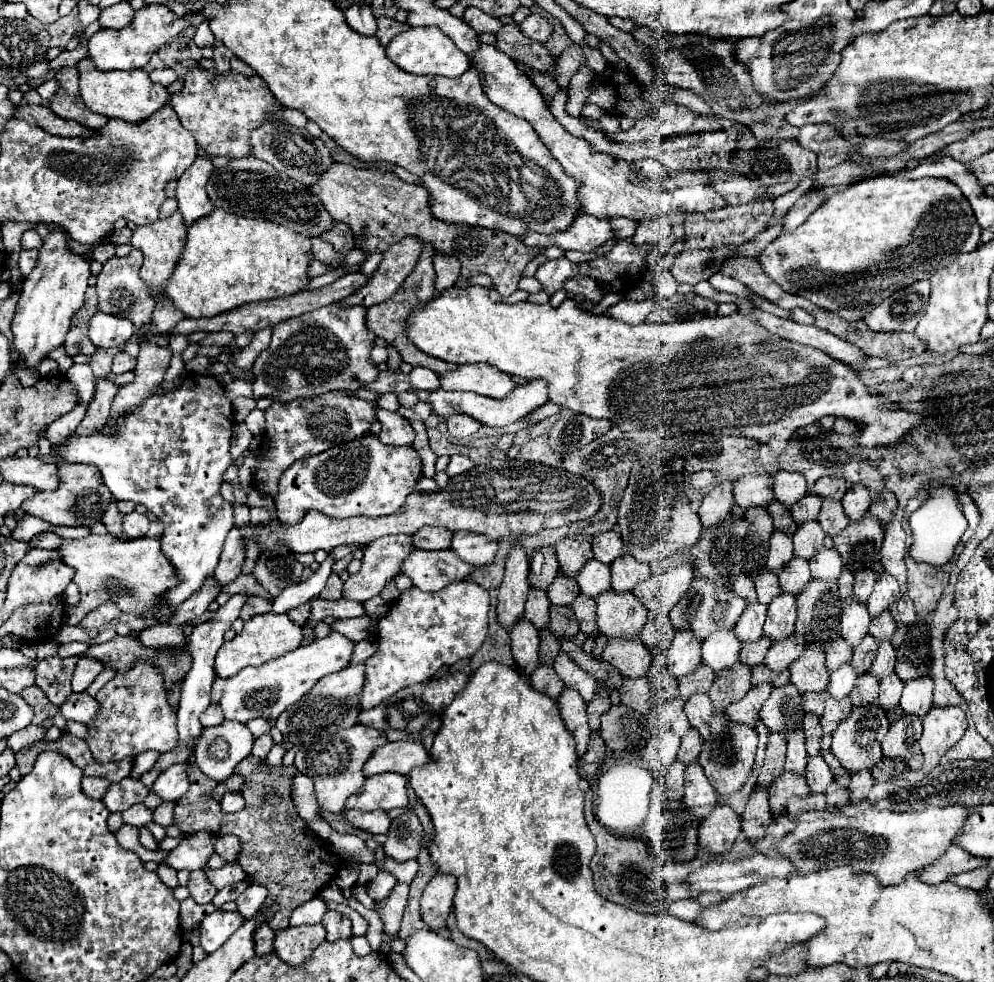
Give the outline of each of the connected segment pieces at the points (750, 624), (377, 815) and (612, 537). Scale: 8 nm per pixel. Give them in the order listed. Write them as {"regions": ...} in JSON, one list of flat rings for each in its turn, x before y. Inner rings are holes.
{"regions":[[[753,603,745,609,745,613,741,615,739,623,733,629,741,643,753,643,763,635,765,613,767,613,767,607,763,607,761,603]],[[345,811,345,819,353,827,361,827,369,833,387,835,391,827,391,817,387,811]],[[609,531,603,535,597,535,595,539,591,539,591,547,593,547,593,555,597,561,611,565,619,555,623,555,623,541,619,537,619,533]]]}

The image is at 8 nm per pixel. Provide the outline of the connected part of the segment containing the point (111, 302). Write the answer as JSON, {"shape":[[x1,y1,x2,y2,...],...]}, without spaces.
{"shape":[[133,249,125,257,113,257,103,265,103,271,97,277,97,293,99,293,99,309,103,313,115,315,115,317,127,317,135,323,135,327,145,327,151,321,151,313,155,309,155,299,149,295,147,285,139,277,143,253,139,249]]}

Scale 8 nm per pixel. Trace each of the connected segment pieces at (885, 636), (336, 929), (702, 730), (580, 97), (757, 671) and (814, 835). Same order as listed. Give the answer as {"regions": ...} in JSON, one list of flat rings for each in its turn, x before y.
{"regions":[[[885,611,883,615,879,615,879,617,875,617,875,619,871,621,869,635,875,637,877,643,891,641,893,633,895,633,895,621,893,621,893,617,889,615,889,611]],[[325,911,323,915,323,927,327,929,327,941,339,941,351,937,351,919,341,915,339,911]],[[695,693,685,703,685,715,687,715,691,727,695,727,699,731,699,735,703,739,707,739,709,737,709,721,711,721,711,715,715,715,709,695,707,693]],[[581,67,570,80,568,89,568,100,565,105,565,111,578,118,585,103,585,99,589,96,591,77,593,71,589,67]],[[757,665,757,667,753,667,751,673,753,673,753,679,751,679,753,685,759,685,759,683,771,683,771,679,789,679,789,671,773,673,773,671,767,669,765,665]],[[965,805,927,809,929,811,917,813,869,809,857,817,845,817,837,811,831,813,831,817,799,821,795,831,789,833,775,851,791,857,797,867,797,875,849,865,855,871,873,873,883,885,895,885,905,879,907,873,921,871,923,867,929,867,929,863,935,863,951,847,969,817,969,809]]]}

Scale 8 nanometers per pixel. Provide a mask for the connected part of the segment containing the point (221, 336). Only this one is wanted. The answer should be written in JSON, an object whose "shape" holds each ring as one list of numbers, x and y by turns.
{"shape":[[223,331,223,333,209,333,201,341,201,345,229,346,233,343,234,338,235,335,233,333,227,333,227,331]]}

